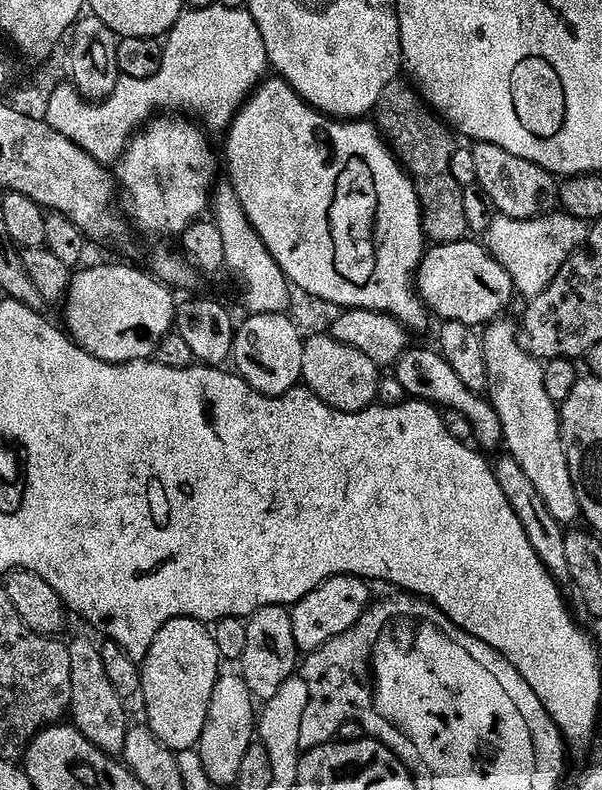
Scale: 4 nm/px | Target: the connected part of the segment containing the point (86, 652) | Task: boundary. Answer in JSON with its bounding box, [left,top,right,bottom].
[59,639,130,759]

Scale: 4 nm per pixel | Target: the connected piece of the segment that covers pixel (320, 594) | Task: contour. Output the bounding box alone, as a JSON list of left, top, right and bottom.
[291,576,368,654]

